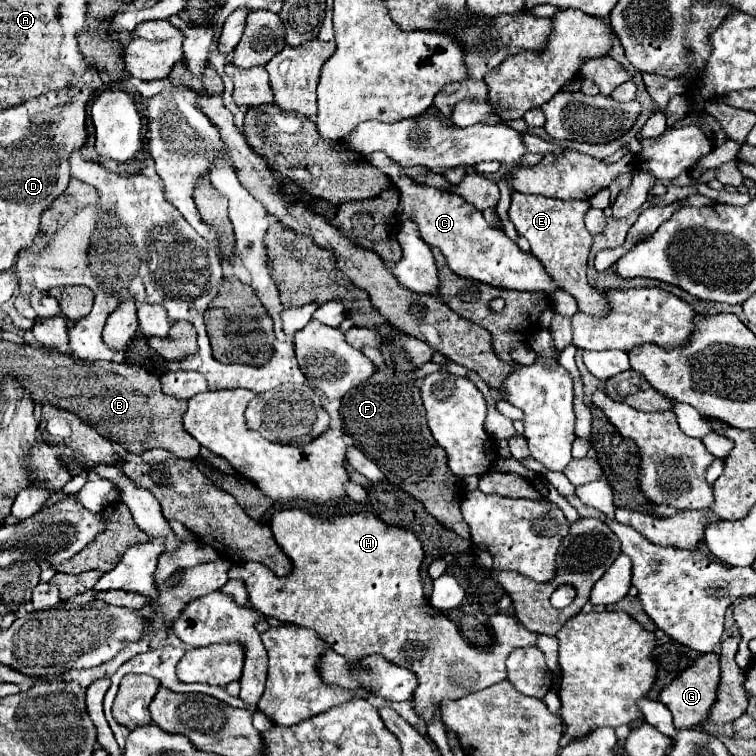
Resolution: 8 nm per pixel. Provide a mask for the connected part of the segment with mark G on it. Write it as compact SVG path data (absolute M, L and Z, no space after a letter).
M706 653L692 667L688 667L680 677L676 677L662 693L660 701L672 711L674 725L678 729L700 725L708 719L712 705L716 703L716 691L720 685L720 657L716 653Z

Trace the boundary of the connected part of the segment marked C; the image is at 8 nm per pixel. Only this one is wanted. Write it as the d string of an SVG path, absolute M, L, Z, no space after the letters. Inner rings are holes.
M370 153L364 159L394 181L394 185L400 189L400 219L414 221L420 237L430 247L438 247L442 251L448 267L456 275L514 291L544 291L548 295L556 291L552 277L540 267L540 261L534 255L520 251L520 247L512 243L504 231L490 227L482 213L474 205L466 203L460 195L414 183L404 169L384 153Z

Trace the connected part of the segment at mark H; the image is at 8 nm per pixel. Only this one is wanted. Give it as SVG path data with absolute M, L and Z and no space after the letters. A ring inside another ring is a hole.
M288 509L288 511L280 511L274 515L272 523L272 533L274 533L274 539L276 543L282 547L282 551L285 551L286 555L292 559L294 563L294 571L290 577L276 577L266 565L262 563L240 563L240 565L232 565L230 569L230 577L232 579L244 579L246 581L246 589L248 589L248 595L250 595L250 605L260 611L262 615L266 617L274 617L278 619L280 623L292 623L292 625L302 625L302 627L312 627L318 631L318 635L336 651L340 653L342 657L346 657L348 661L358 661L358 659L364 659L368 655L382 655L390 663L394 663L398 667L406 667L410 671L414 671L420 679L420 685L416 689L416 695L414 695L414 703L416 703L416 713L424 719L424 721L430 721L432 715L436 713L438 715L438 705L442 699L460 699L460 697L466 697L468 693L474 693L474 691L480 691L480 689L486 689L486 687L492 687L500 681L506 679L506 660L508 655L518 649L518 647L528 647L528 645L534 645L536 643L536 633L528 631L526 627L522 627L516 617L510 615L502 615L498 613L490 617L491 628L494 632L495 642L488 649L478 649L478 647L472 647L458 631L458 627L440 611L436 611L428 599L424 597L424 591L422 591L422 579L420 579L420 567L422 567L422 561L424 561L424 549L420 545L420 541L416 539L416 535L404 527L398 527L398 525L386 525L384 521L380 521L376 515L366 515L366 513L356 513L356 515L344 515L344 517L316 517L308 511L302 511L302 509Z

